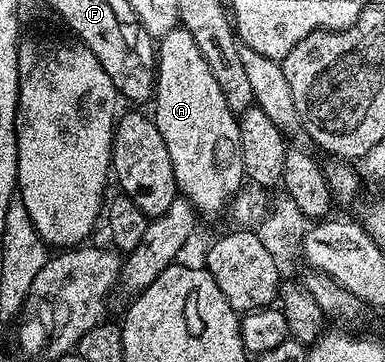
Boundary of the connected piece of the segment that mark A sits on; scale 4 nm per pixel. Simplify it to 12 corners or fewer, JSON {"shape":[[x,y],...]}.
{"shape":[[157,42],[153,121],[211,218],[245,186],[239,119],[201,48]]}

